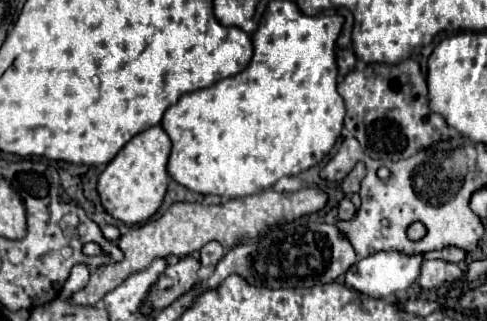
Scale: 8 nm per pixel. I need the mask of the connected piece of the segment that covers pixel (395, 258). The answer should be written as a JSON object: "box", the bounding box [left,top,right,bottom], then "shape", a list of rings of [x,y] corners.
{"box":[345,252,423,298],"shape":[[[379,252],[355,262],[345,274],[345,284],[371,298],[389,298],[407,290],[419,278],[421,262],[423,262],[423,254],[407,256],[401,252]]]}

